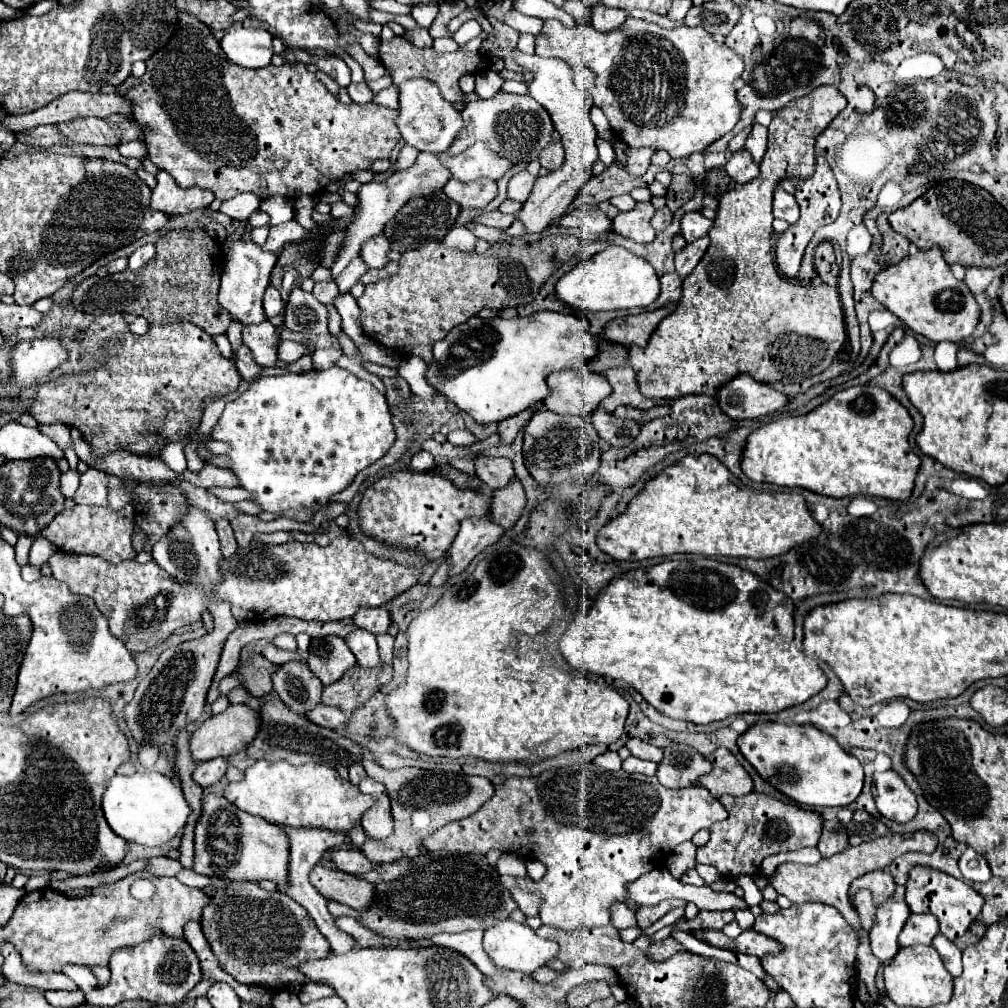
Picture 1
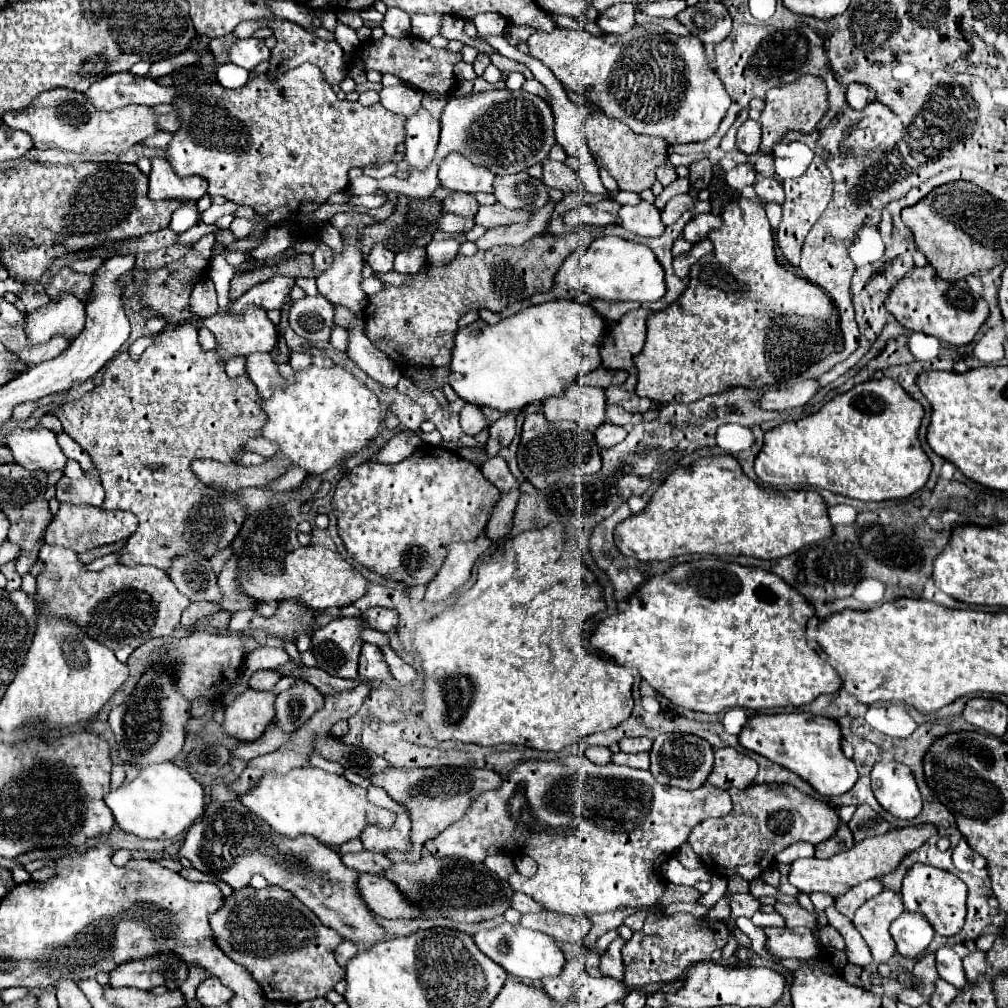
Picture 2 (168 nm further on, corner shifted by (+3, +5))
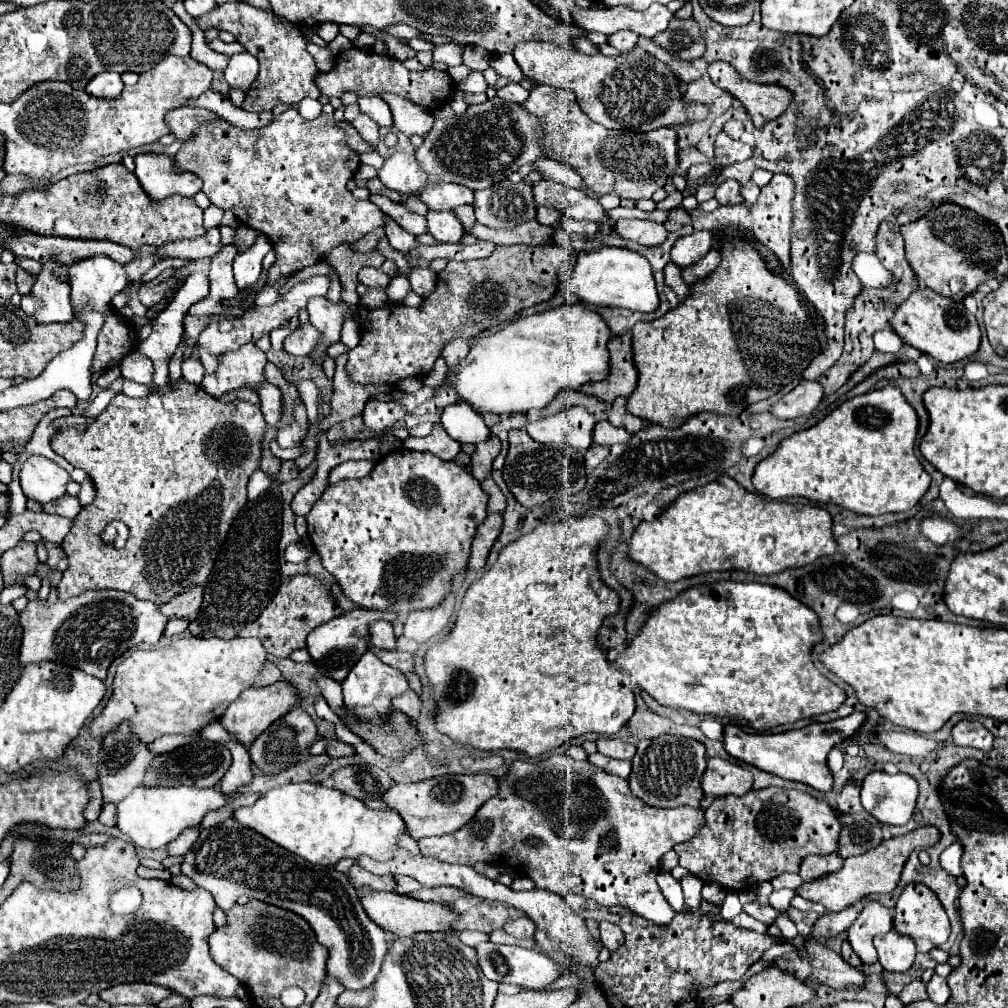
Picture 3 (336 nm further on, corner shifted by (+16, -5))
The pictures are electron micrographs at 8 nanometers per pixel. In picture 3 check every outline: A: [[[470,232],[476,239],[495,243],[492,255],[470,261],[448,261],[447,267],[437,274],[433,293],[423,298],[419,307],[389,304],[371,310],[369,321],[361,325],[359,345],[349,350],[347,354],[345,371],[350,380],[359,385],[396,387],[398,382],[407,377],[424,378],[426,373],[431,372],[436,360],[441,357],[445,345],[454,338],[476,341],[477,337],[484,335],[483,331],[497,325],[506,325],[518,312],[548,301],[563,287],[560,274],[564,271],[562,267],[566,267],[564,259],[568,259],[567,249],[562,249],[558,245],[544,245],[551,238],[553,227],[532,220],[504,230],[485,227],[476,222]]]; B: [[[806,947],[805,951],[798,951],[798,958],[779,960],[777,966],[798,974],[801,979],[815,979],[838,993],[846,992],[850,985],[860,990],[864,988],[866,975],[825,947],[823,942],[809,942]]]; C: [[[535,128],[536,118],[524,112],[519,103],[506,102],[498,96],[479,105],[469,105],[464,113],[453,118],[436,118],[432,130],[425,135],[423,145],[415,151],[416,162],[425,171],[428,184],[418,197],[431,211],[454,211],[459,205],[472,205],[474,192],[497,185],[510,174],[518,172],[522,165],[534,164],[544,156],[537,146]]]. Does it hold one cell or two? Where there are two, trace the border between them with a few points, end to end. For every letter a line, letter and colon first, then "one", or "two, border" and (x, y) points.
A: two, border (496, 245), (517, 243), (543, 245)
B: one
C: two, border (428, 185), (443, 181), (456, 182), (467, 186), (473, 192)

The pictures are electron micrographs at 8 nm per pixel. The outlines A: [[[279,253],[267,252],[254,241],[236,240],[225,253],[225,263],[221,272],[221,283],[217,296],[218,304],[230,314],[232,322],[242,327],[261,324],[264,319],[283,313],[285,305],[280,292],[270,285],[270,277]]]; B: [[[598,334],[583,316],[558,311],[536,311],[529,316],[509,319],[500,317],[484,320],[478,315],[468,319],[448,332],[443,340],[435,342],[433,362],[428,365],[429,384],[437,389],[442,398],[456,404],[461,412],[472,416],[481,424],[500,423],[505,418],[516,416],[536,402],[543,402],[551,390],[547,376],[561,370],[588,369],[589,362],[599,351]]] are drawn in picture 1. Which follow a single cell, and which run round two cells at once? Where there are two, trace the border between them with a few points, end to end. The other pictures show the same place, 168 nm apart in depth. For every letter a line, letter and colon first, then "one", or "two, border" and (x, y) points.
A: two, border (269, 284), (264, 290), (263, 297), (264, 312), (267, 318)
B: one

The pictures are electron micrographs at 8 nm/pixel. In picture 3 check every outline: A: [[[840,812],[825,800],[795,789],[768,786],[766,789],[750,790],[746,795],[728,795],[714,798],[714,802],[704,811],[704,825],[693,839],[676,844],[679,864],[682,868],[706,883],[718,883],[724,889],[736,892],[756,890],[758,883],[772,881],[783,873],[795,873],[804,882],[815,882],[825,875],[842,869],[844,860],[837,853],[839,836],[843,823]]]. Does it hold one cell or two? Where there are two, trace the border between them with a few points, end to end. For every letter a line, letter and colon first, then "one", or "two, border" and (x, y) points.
A: two, border (836, 852), (824, 855), (810, 854), (800, 863), (799, 873)

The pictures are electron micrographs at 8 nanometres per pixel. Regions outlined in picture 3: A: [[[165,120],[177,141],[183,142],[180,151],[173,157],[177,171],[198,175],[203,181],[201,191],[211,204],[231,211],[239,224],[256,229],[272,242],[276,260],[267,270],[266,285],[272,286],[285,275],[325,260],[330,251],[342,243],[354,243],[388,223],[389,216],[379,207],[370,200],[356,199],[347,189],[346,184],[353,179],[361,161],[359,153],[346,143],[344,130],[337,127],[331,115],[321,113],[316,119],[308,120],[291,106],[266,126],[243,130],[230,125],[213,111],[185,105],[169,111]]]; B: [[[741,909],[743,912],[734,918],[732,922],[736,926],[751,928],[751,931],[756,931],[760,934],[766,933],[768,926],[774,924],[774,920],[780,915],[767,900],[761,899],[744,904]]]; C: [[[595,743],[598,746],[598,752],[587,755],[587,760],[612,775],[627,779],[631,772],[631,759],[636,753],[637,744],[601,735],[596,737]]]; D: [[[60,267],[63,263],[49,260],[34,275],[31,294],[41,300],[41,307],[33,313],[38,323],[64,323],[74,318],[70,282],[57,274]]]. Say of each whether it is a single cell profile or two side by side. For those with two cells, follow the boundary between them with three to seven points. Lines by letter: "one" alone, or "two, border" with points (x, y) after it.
A: two, border (218, 118), (206, 122), (183, 142)
B: two, border (743, 912), (747, 912), (767, 926)
C: two, border (598, 752), (613, 758), (630, 760)
D: one

